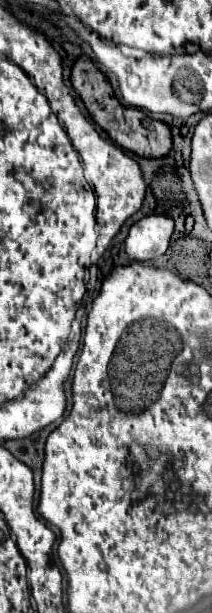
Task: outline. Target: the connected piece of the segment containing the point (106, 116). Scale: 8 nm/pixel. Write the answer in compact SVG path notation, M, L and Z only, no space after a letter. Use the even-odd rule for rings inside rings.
M79 59L71 71L71 85L75 93L83 99L93 121L123 149L139 155L139 157L163 157L171 151L171 131L163 121L147 117L143 111L125 107L113 97L113 89L107 77L95 67L91 59Z

